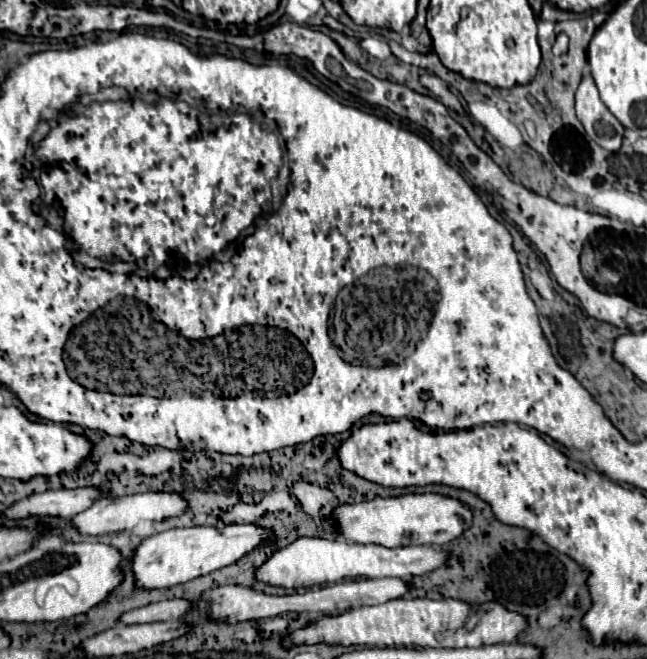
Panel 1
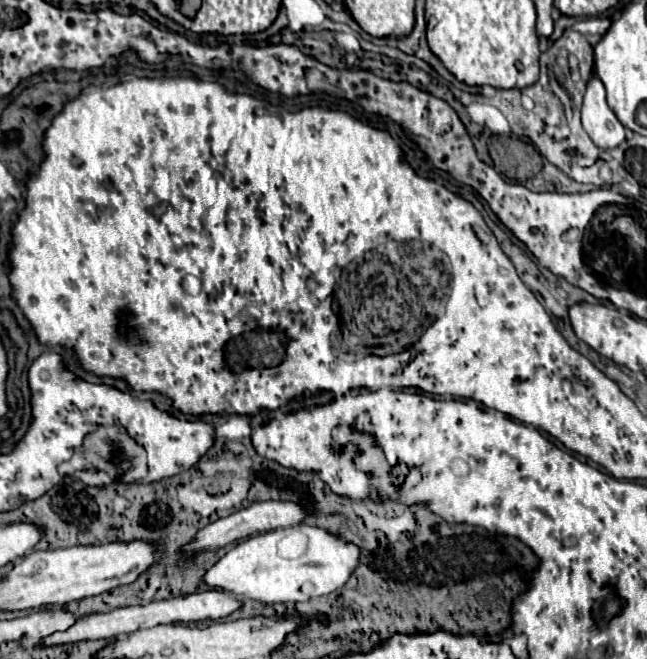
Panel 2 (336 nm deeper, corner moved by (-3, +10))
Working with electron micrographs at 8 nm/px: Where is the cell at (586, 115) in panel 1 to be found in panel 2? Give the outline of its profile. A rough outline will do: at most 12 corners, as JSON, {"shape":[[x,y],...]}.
{"shape":[[597,75],[587,83],[581,122],[591,141],[613,149],[625,127]]}

